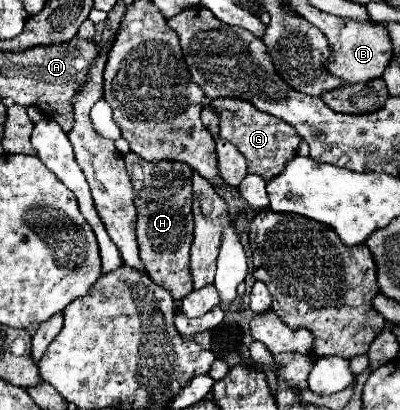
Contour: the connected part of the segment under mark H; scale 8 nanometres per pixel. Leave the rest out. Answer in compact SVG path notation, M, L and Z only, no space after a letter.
M135 152L125 154L127 172L135 190L137 218L137 242L141 260L147 268L149 278L161 288L169 290L179 302L193 292L189 250L193 244L193 214L191 214L191 168L183 162L145 162Z

